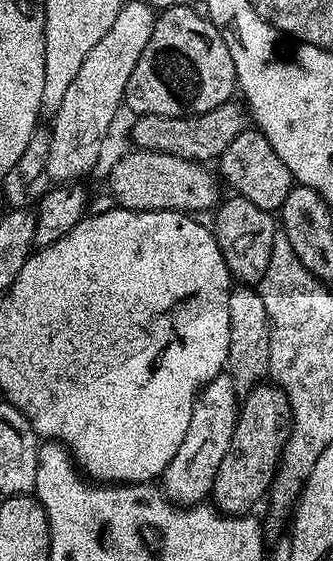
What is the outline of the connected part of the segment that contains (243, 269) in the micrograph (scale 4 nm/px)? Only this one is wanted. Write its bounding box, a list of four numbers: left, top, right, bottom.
[215,194,279,286]

